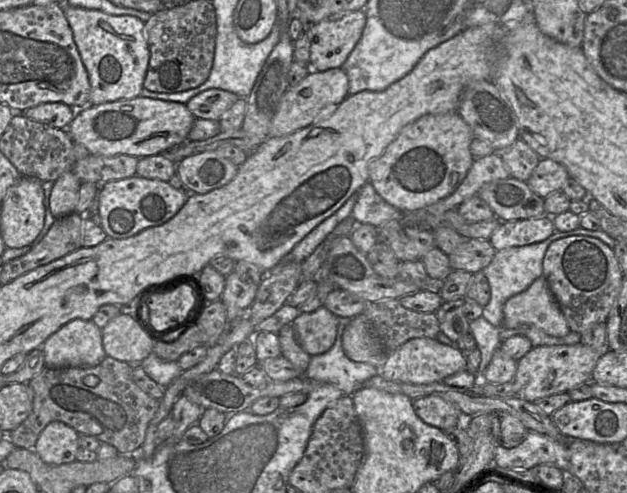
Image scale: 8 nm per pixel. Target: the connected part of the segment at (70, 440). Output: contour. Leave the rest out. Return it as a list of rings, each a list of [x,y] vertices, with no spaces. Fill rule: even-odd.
[[[53,421],[41,432],[34,451],[49,465],[62,465],[76,460],[79,434],[69,425]]]

